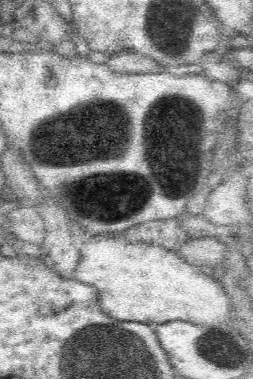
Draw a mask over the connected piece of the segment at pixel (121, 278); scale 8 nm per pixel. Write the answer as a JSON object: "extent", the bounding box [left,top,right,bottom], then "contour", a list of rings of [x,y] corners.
{"extent":[73,233,233,329],"contour":[[[117,233],[115,237],[97,235],[89,239],[85,249],[81,247],[81,257],[73,277],[97,287],[103,311],[119,321],[139,321],[145,325],[191,321],[211,329],[231,323],[233,305],[219,275],[205,275],[199,267],[179,259],[177,251],[167,251],[157,245],[129,243],[123,233]]]}

